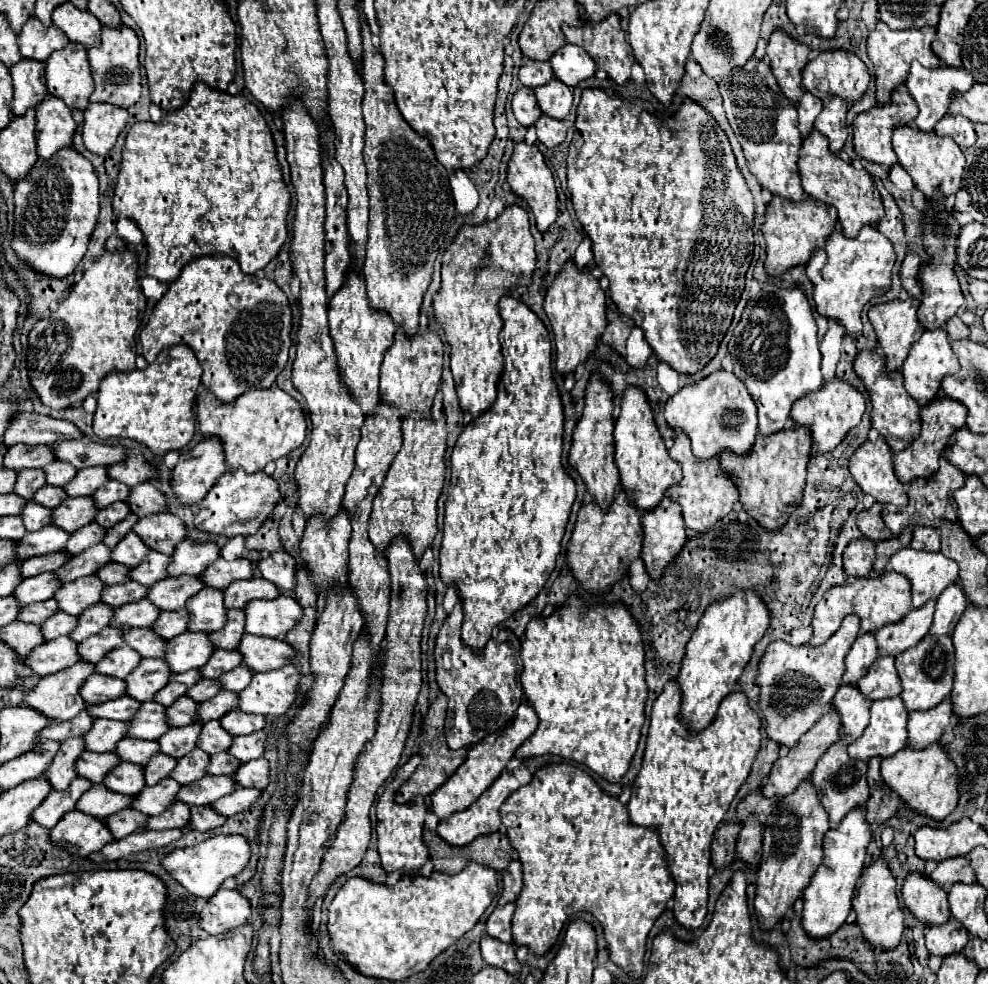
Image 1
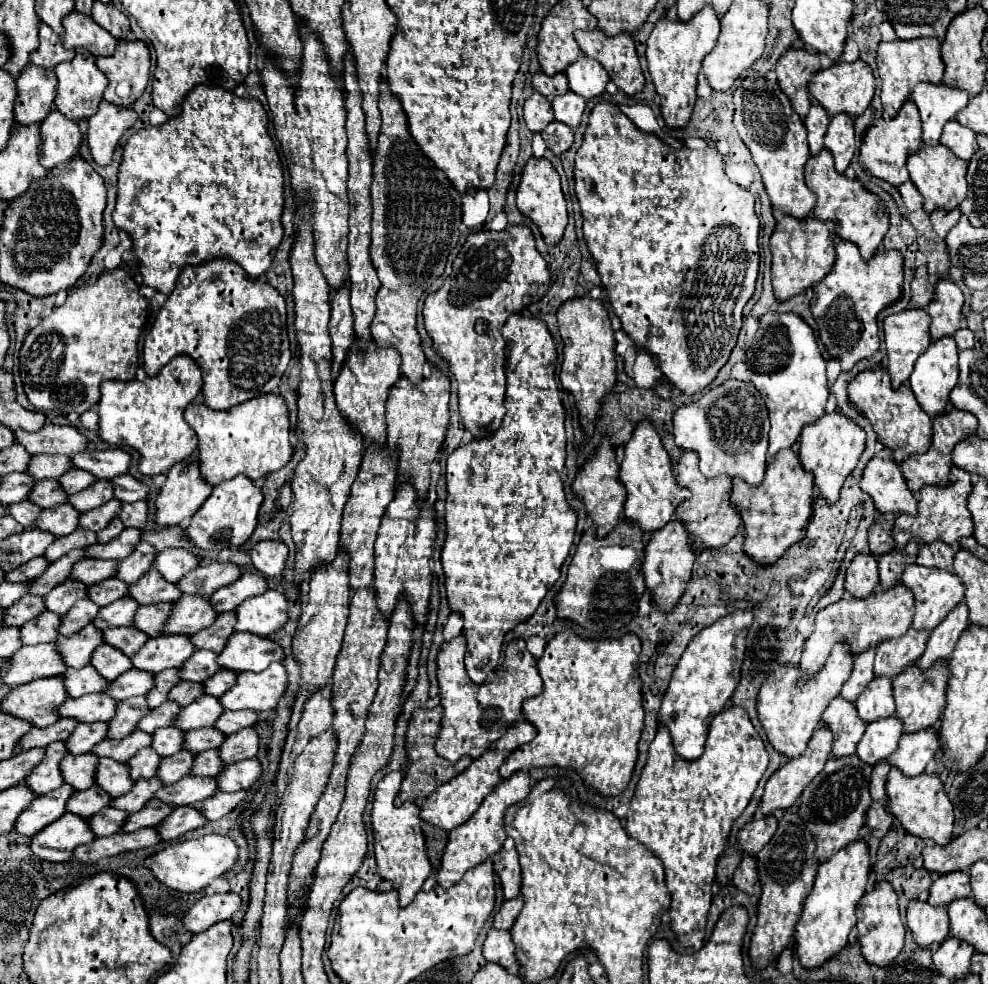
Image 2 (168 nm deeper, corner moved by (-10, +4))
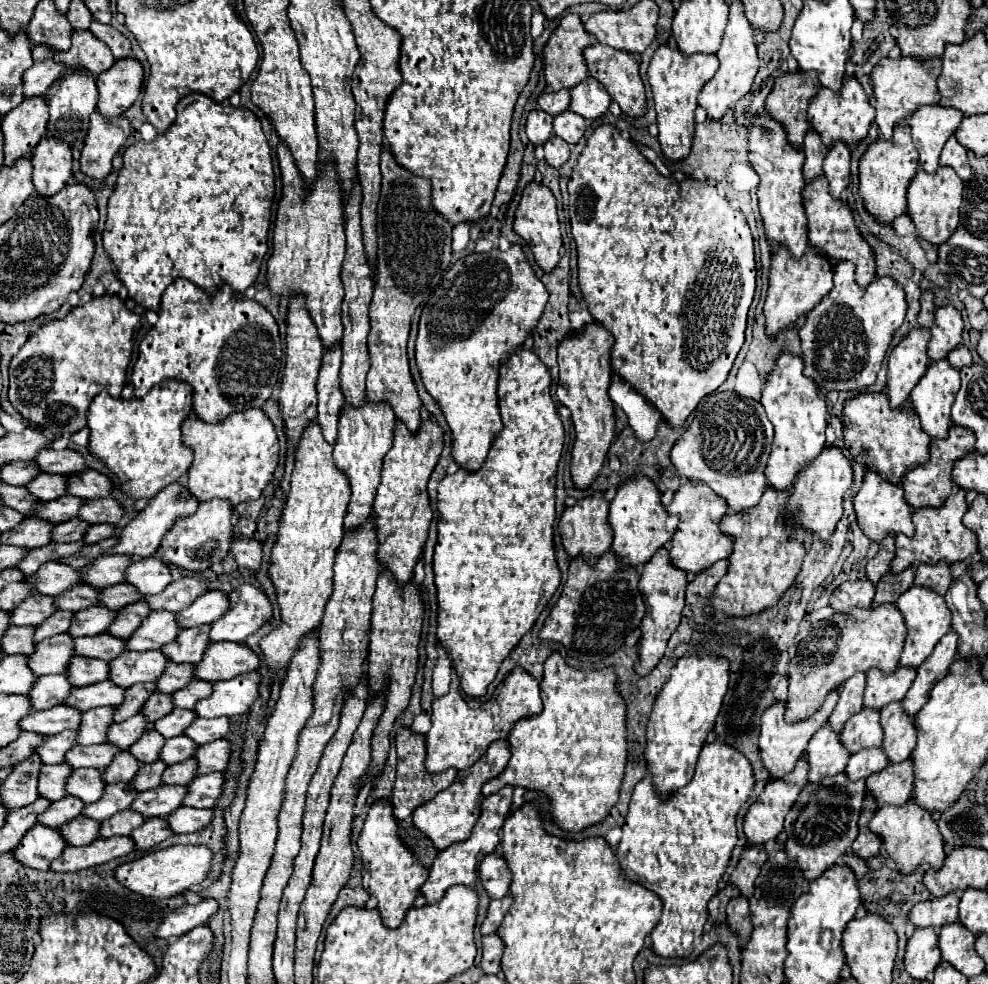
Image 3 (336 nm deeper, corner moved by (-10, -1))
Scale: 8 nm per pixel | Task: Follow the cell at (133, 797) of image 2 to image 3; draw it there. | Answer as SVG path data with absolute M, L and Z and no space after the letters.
M121 782L119 784L107 784L105 796L101 796L101 800L97 800L93 804L87 804L83 814L93 818L93 820L101 820L101 822L109 820L117 812L131 808L137 794L139 792L129 784L121 784Z

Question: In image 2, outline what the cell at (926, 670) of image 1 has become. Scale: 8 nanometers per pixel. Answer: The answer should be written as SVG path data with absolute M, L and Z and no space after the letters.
M937 661L927 671L921 671L917 665L911 665L893 679L893 699L897 705L895 717L901 719L903 733L917 733L921 729L933 727L941 719L941 709L945 707L947 679L949 679L947 661Z

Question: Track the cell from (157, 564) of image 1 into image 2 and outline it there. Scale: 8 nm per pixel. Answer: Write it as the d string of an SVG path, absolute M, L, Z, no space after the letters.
M141 541L131 551L131 555L117 561L117 575L115 577L125 583L135 583L143 573L147 573L151 569L153 559L155 559L155 547Z

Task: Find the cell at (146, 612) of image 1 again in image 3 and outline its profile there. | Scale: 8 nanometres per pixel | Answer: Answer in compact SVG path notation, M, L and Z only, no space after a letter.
M101 604L93 608L85 608L77 612L77 620L73 620L73 628L69 628L69 634L79 638L79 636L97 636L109 630L113 620L117 618L117 610L105 608Z

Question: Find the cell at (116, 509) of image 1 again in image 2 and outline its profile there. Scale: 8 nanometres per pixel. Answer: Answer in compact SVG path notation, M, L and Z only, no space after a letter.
M117 499L107 501L101 507L95 507L91 511L81 513L81 527L79 529L87 529L87 531L101 531L109 525L109 521L121 511L121 503Z

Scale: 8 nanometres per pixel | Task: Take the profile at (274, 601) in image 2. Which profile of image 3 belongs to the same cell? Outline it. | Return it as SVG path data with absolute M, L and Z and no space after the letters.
M241 584L229 594L231 610L211 624L211 642L245 642L263 624L273 620L273 606L265 592L251 584Z

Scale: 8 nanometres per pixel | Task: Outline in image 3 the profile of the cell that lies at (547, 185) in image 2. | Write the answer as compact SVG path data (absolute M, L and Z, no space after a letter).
M529 182L523 190L521 202L517 206L515 212L515 224L513 230L527 240L527 244L531 246L531 252L535 254L537 264L549 272L557 266L559 258L561 258L561 246L563 246L563 238L561 238L561 228L559 228L559 216L557 216L557 198L553 196L553 192L539 182Z

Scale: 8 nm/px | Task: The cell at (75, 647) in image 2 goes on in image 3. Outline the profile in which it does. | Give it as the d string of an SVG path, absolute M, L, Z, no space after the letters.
M65 632L51 636L49 640L41 640L37 644L37 652L29 656L29 666L33 668L33 672L37 672L37 676L65 674L73 656L73 636Z

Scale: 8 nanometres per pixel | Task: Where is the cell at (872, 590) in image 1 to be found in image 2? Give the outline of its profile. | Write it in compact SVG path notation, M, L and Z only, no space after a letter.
M895 585L889 591L871 593L867 599L837 601L825 609L821 609L815 617L815 631L805 641L803 655L799 661L803 679L809 679L817 671L821 671L825 659L831 655L831 649L837 643L847 643L851 647L851 653L859 655L859 653L867 651L869 647L877 647L883 641L899 639L911 627L913 613L915 613L913 593L909 589L905 589L903 585Z

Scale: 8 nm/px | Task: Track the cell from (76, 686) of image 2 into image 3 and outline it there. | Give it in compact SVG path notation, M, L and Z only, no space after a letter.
M65 674L39 676L37 688L33 688L33 692L29 692L29 696L33 700L35 710L47 710L47 708L53 708L57 704L63 704L73 688L75 686L71 684L69 676L65 676Z

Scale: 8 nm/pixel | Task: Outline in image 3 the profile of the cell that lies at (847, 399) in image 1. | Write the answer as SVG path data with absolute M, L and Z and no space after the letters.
M825 446L817 458L813 458L799 474L791 488L789 498L789 516L795 518L797 524L817 532L821 538L829 538L843 516L843 494L849 490L853 482L853 466L851 460L843 454L839 446Z

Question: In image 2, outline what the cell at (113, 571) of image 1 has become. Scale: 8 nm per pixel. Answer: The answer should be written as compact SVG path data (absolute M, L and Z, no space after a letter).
M79 559L73 569L69 579L81 579L81 583L95 585L103 579L109 579L115 575L115 565L117 561L101 561L101 559Z

